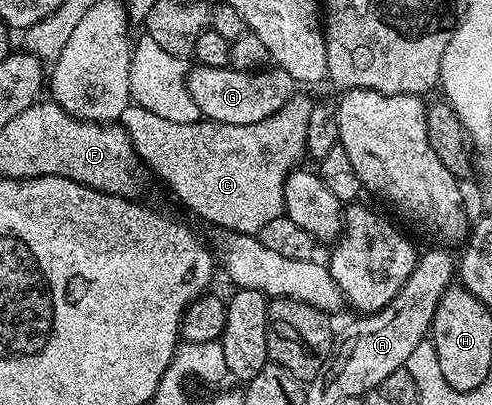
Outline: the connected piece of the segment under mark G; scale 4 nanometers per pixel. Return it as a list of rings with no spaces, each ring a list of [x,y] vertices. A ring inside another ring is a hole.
[[[197,64],[188,69],[186,86],[204,119],[235,126],[247,126],[271,118],[295,94],[291,74],[280,66],[269,66],[250,74],[232,66],[212,68]]]

